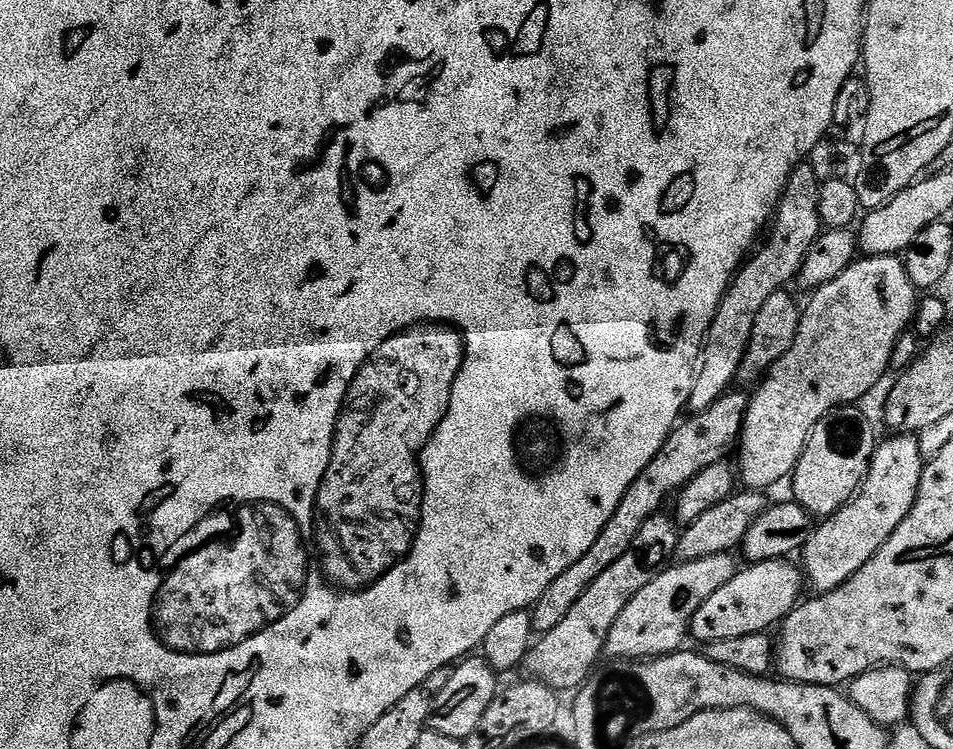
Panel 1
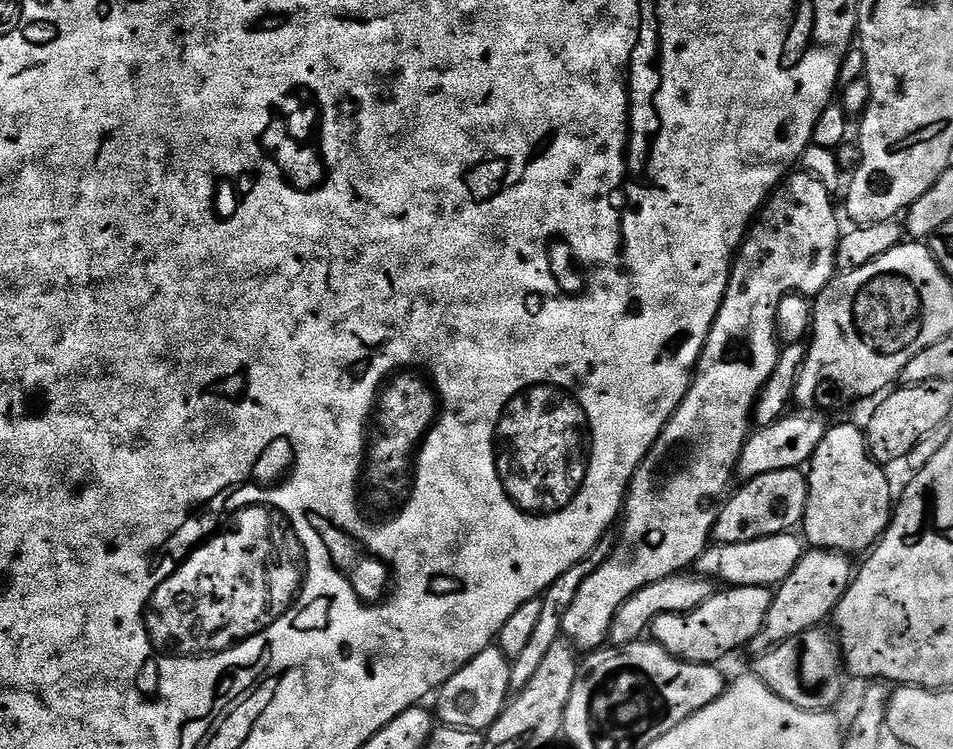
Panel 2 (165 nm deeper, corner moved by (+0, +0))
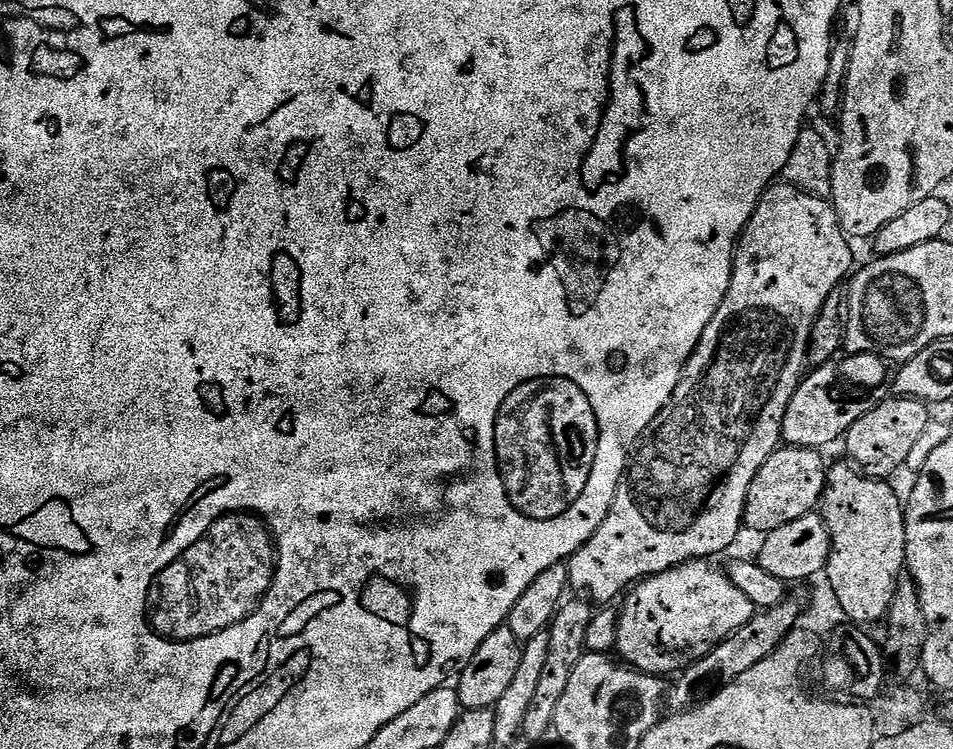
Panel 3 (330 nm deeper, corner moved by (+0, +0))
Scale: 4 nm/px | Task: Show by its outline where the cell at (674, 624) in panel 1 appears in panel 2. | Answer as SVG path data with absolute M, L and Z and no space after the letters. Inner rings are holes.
M789 530L737 544L713 543L705 548L699 557L698 568L703 575L719 578L721 581L724 579L727 581L726 584L730 586L746 584L779 586L791 574L794 566L804 556L805 551L805 541L795 531Z

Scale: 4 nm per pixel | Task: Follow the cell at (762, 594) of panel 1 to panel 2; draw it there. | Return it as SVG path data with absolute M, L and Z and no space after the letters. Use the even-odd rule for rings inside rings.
M762 584L732 586L726 591L717 591L706 602L689 612L667 612L652 622L651 639L684 660L701 662L719 661L719 656L751 643L764 628L764 619L772 605L774 595L771 587Z

